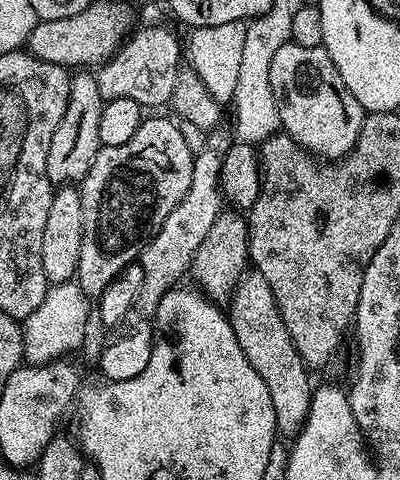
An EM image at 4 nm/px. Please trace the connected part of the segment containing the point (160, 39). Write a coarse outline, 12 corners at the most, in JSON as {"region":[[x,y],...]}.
{"region":[[167,28],[132,31],[95,72],[104,102],[150,106],[185,50]]}

